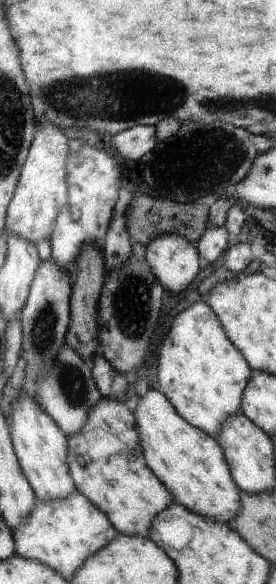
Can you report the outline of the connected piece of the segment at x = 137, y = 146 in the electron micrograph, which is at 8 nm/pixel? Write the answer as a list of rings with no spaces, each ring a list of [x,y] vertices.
[[[134,126],[112,136],[112,154],[118,153],[122,159],[140,161],[156,144],[155,126]]]

